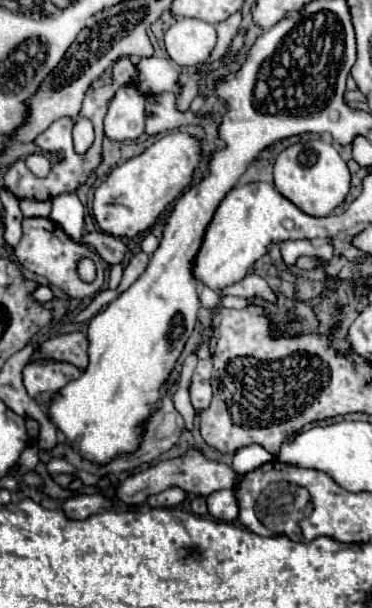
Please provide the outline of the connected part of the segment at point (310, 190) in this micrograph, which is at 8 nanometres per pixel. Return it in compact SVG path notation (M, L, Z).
M309 140L307 144L303 144L303 142L293 144L293 146L285 148L275 160L275 188L309 216L329 216L345 200L345 196L349 192L349 182L351 182L349 168L347 168L345 160L341 158L339 150L333 144L327 144L323 140Z

